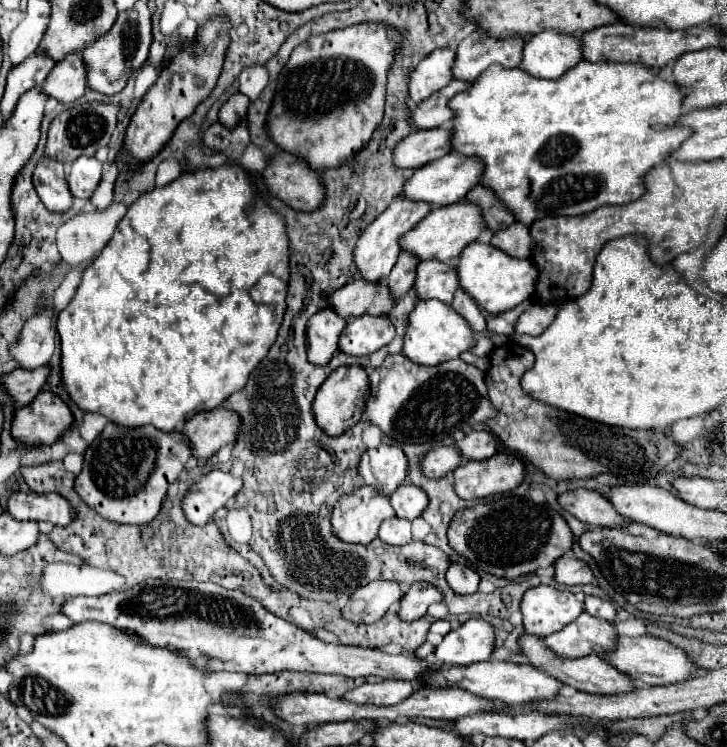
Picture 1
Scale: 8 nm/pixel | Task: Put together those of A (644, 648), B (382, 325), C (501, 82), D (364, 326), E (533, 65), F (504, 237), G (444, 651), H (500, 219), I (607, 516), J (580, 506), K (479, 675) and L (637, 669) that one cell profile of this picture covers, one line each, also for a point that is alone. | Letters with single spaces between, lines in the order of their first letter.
A L
B D
C
E
F
G
H
I J
K

